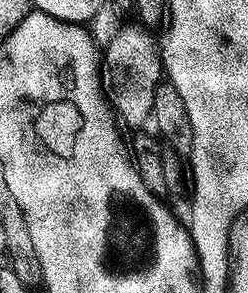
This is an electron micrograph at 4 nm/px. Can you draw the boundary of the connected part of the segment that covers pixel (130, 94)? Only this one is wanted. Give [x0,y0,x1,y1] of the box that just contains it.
[100,22,164,129]

